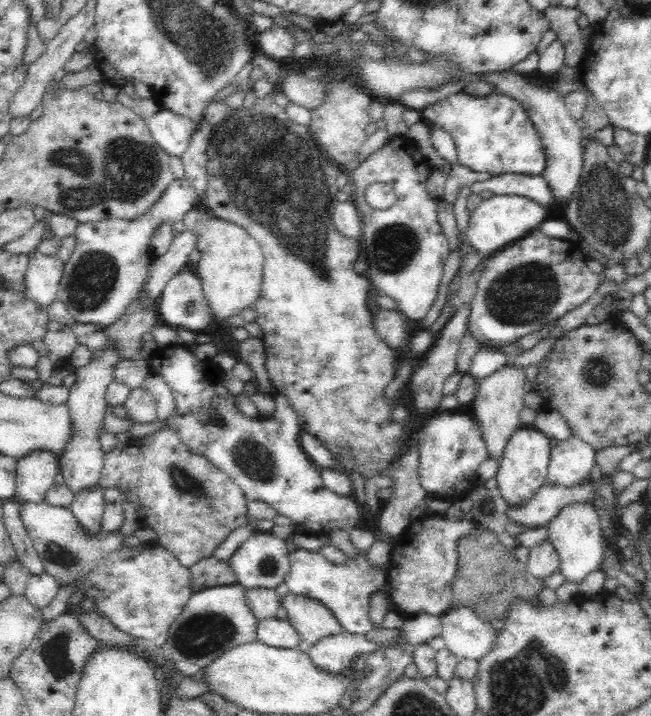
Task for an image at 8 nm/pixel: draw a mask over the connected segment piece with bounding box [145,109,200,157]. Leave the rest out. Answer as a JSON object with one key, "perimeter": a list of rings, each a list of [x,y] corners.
{"perimeter":[[[166,109],[154,112],[145,121],[153,139],[170,156],[180,157],[183,152],[186,152],[192,133],[200,128],[189,118],[184,118]]]}

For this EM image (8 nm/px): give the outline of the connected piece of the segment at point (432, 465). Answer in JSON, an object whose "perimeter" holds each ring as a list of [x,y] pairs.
{"perimeter":[[[440,412],[426,420],[426,424],[414,432],[413,439],[420,456],[417,462],[418,482],[426,492],[440,493],[453,503],[470,493],[478,483],[478,465],[489,458],[481,428],[472,416]]]}

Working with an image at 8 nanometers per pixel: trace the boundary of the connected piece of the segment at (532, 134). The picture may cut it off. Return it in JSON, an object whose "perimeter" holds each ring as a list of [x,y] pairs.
{"perimeter":[[[458,92],[424,107],[421,113],[425,124],[430,125],[431,128],[440,127],[452,136],[457,162],[474,172],[480,172],[484,177],[502,174],[539,176],[546,169],[546,151],[534,125],[530,122],[526,110],[518,104],[517,100],[509,96],[502,96],[495,92],[486,96],[470,96],[464,92]]]}

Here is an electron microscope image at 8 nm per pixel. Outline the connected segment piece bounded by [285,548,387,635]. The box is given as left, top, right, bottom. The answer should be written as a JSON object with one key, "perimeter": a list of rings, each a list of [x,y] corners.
{"perimeter":[[[294,548],[289,552],[289,565],[285,584],[290,593],[314,598],[326,605],[336,615],[346,632],[366,635],[379,629],[370,619],[369,596],[375,590],[386,590],[387,569],[372,568],[366,560],[365,553],[356,554],[352,551],[344,564],[332,564],[322,553]]]}

